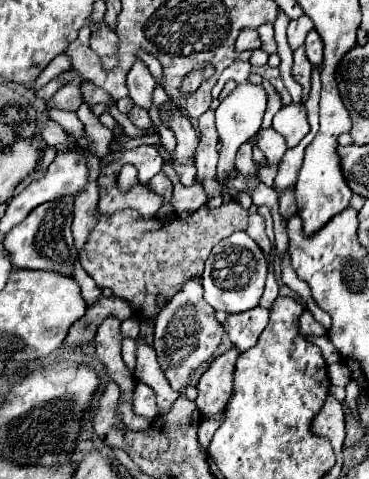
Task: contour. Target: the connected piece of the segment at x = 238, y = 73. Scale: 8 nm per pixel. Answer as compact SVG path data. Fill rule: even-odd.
M238 61L232 63L230 67L226 67L218 79L218 83L212 89L212 98L217 99L228 81L236 81L236 83L246 83L250 77L250 63L248 61Z

